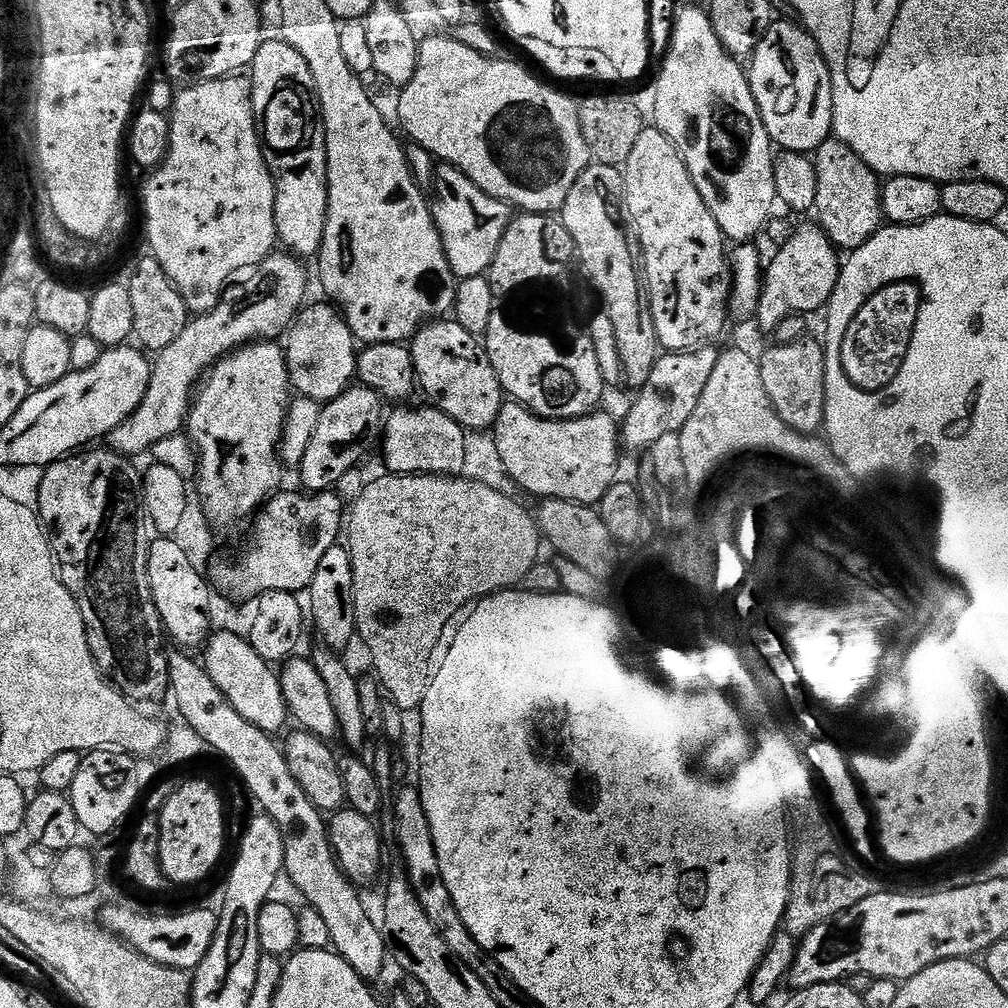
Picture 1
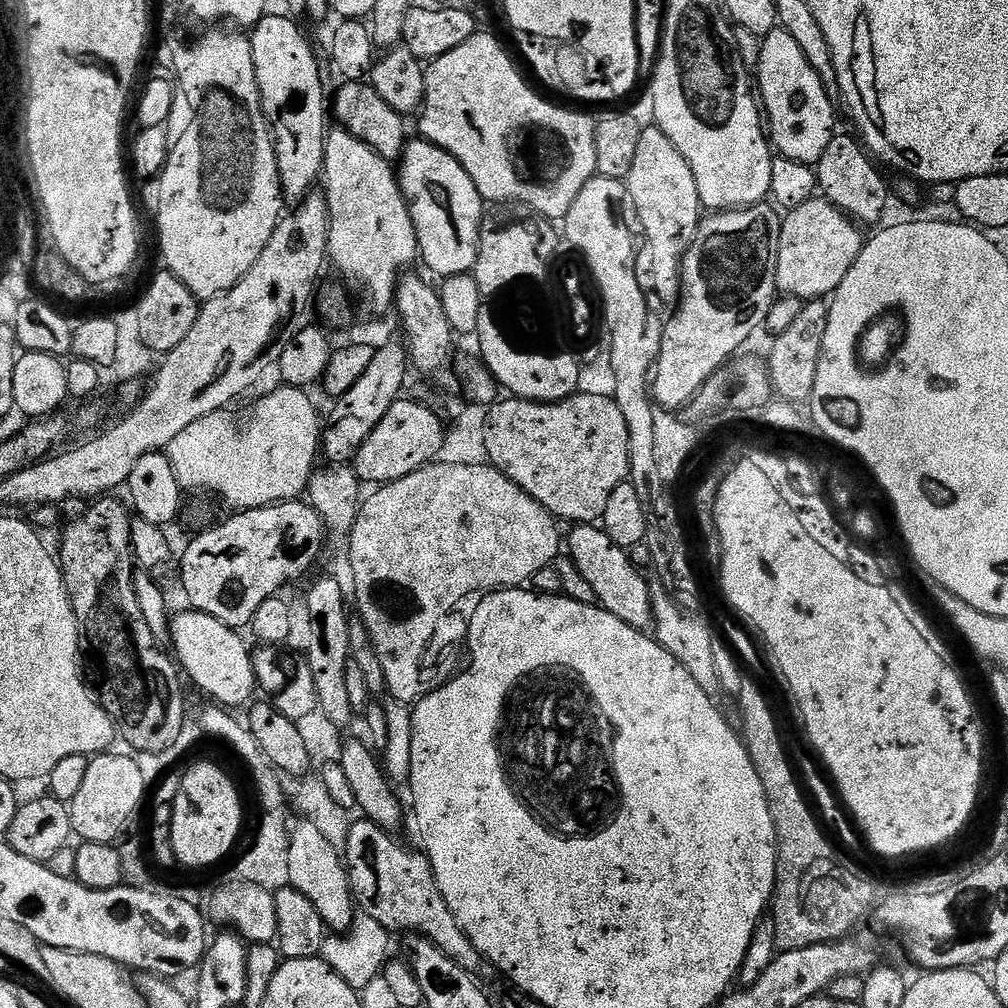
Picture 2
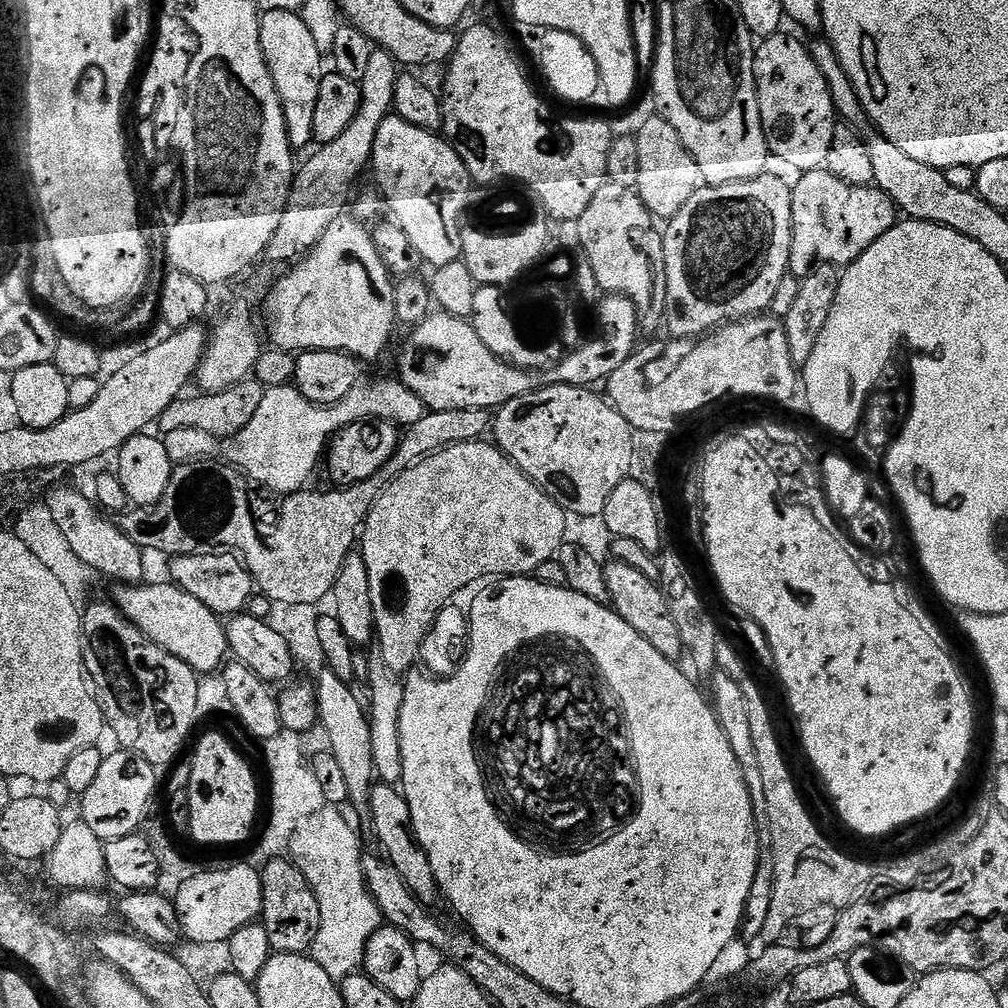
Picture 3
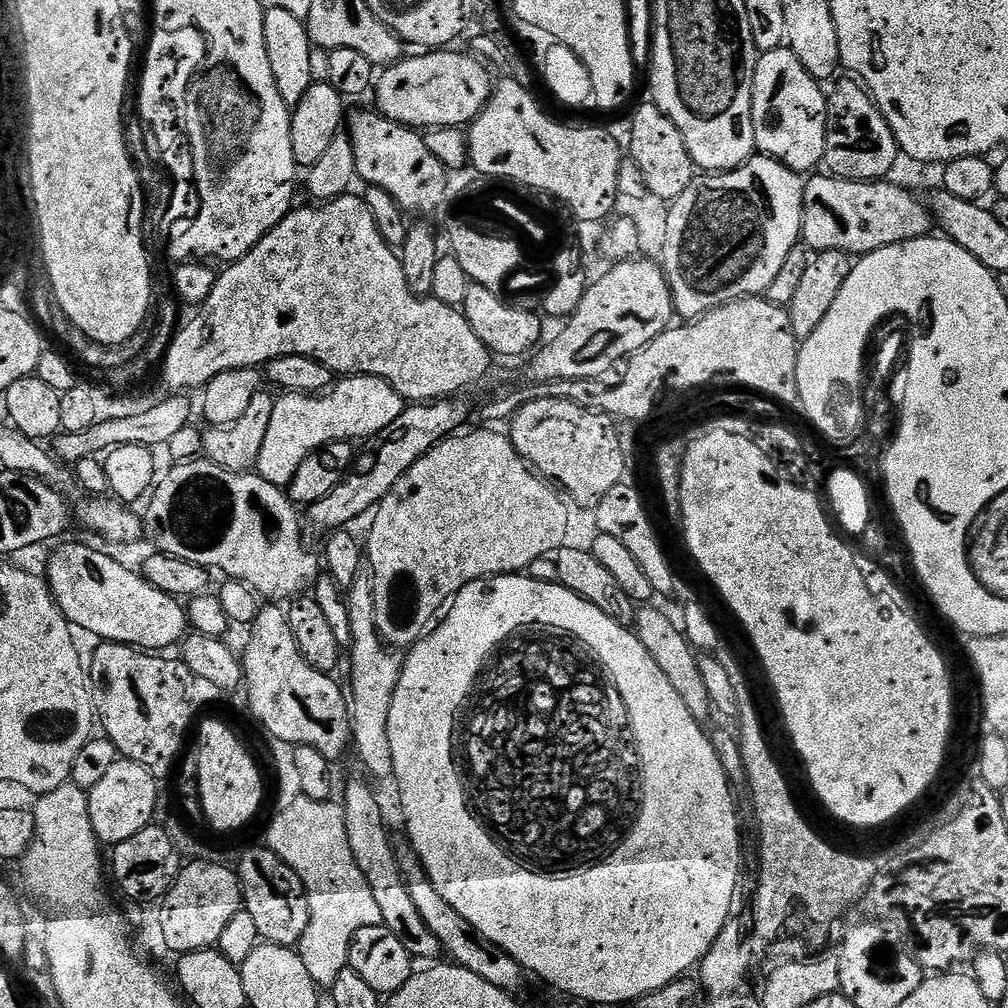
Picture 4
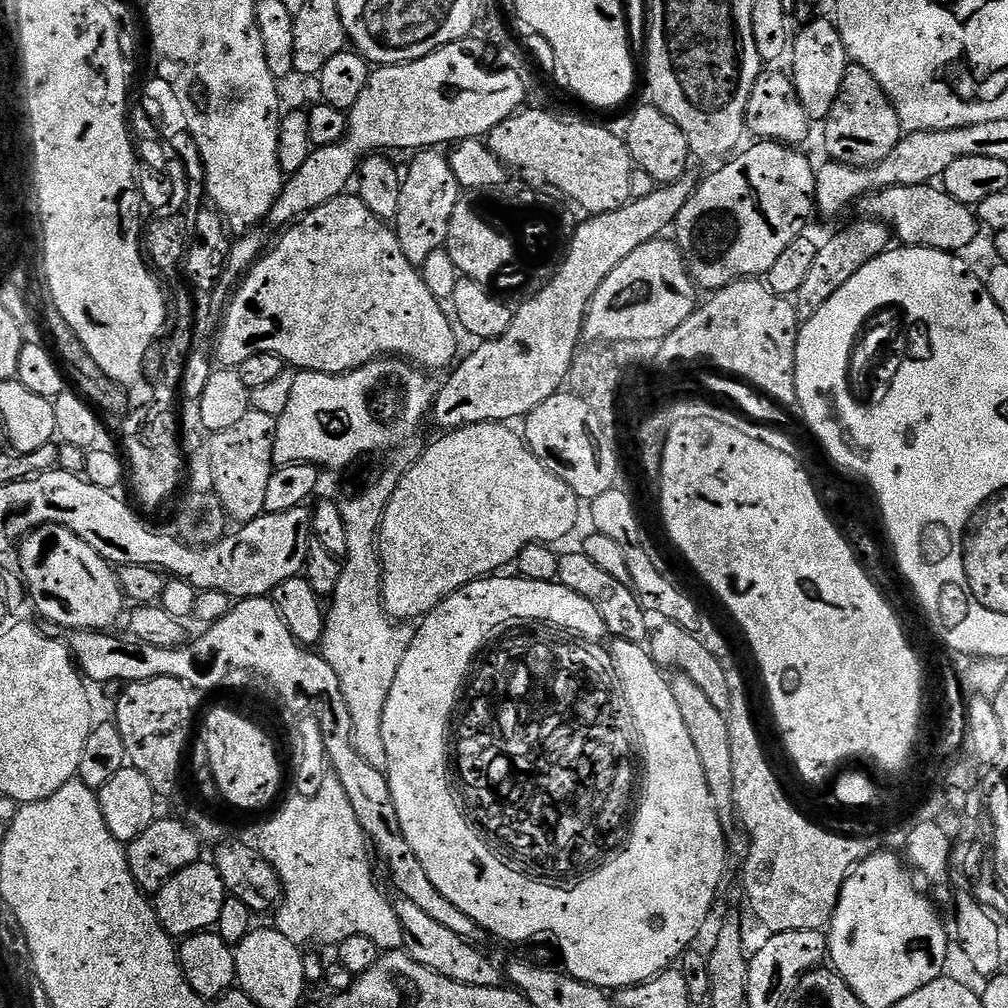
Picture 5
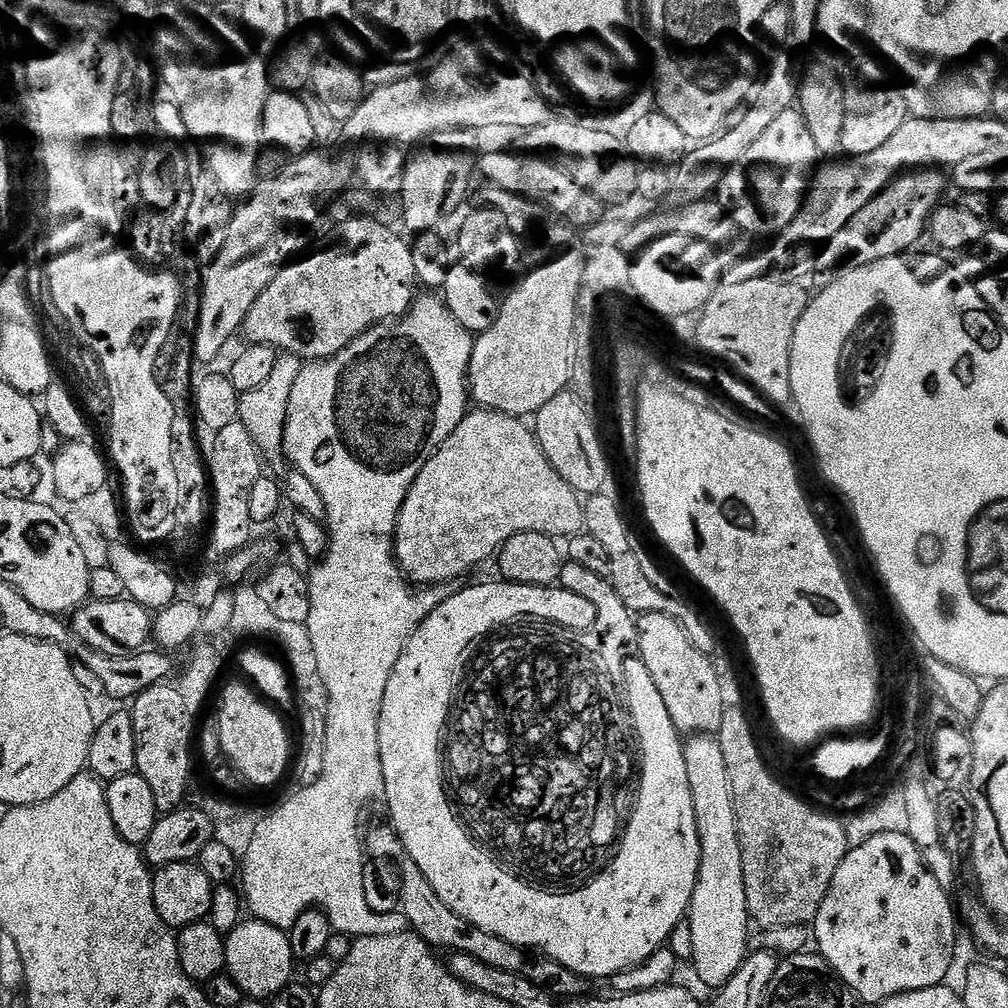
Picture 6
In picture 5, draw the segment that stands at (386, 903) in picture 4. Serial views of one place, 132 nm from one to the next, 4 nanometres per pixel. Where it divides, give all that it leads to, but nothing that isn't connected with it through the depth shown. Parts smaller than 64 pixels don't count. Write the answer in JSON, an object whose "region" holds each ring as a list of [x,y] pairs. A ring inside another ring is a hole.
{"region":[[[400,898],[394,904],[398,914],[398,922],[402,924],[403,951],[408,953],[418,966],[426,966],[426,970],[434,970],[434,974],[442,974],[442,978],[450,978],[450,982],[462,982],[462,986],[478,986],[479,988],[499,988],[505,983],[505,973],[486,956],[481,949],[458,934],[446,930],[446,926],[434,922],[418,906],[409,900]]]}

